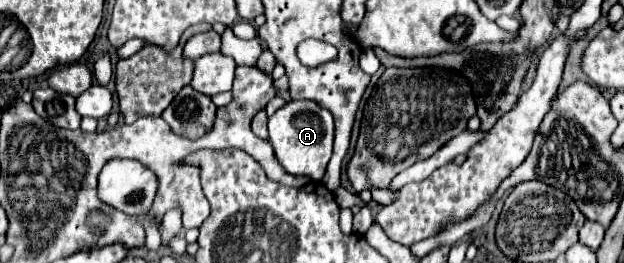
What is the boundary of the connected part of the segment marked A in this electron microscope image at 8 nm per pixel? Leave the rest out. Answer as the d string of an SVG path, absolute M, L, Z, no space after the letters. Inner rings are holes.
M288 101L282 109L278 109L270 121L270 145L274 147L276 159L290 175L306 175L314 181L320 181L326 173L326 165L332 157L332 141L334 141L334 121L328 109L322 109L314 101Z

